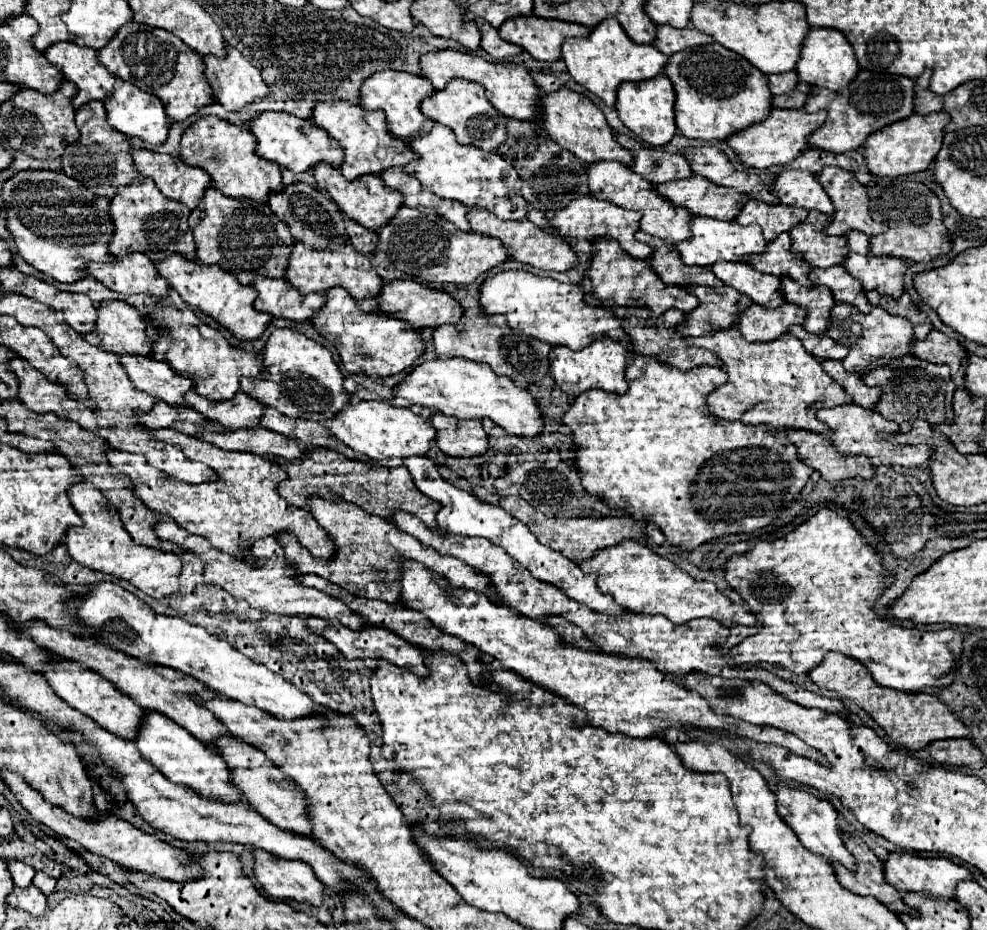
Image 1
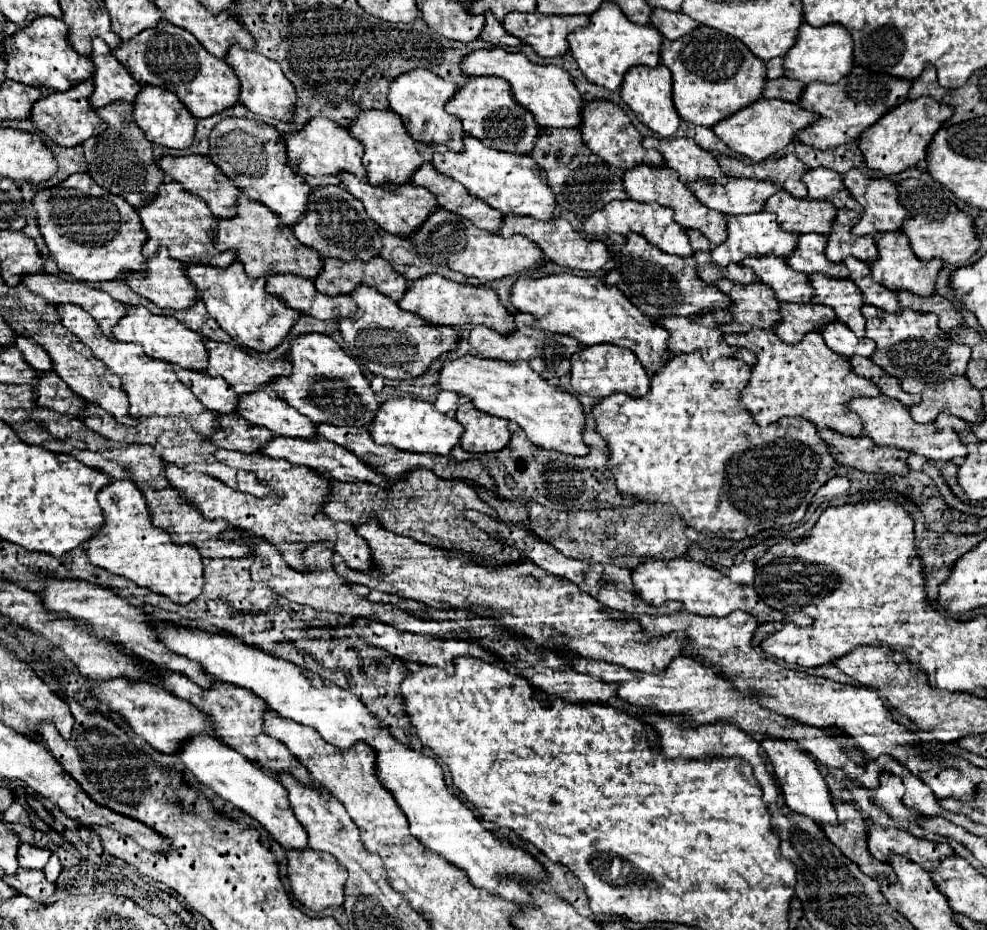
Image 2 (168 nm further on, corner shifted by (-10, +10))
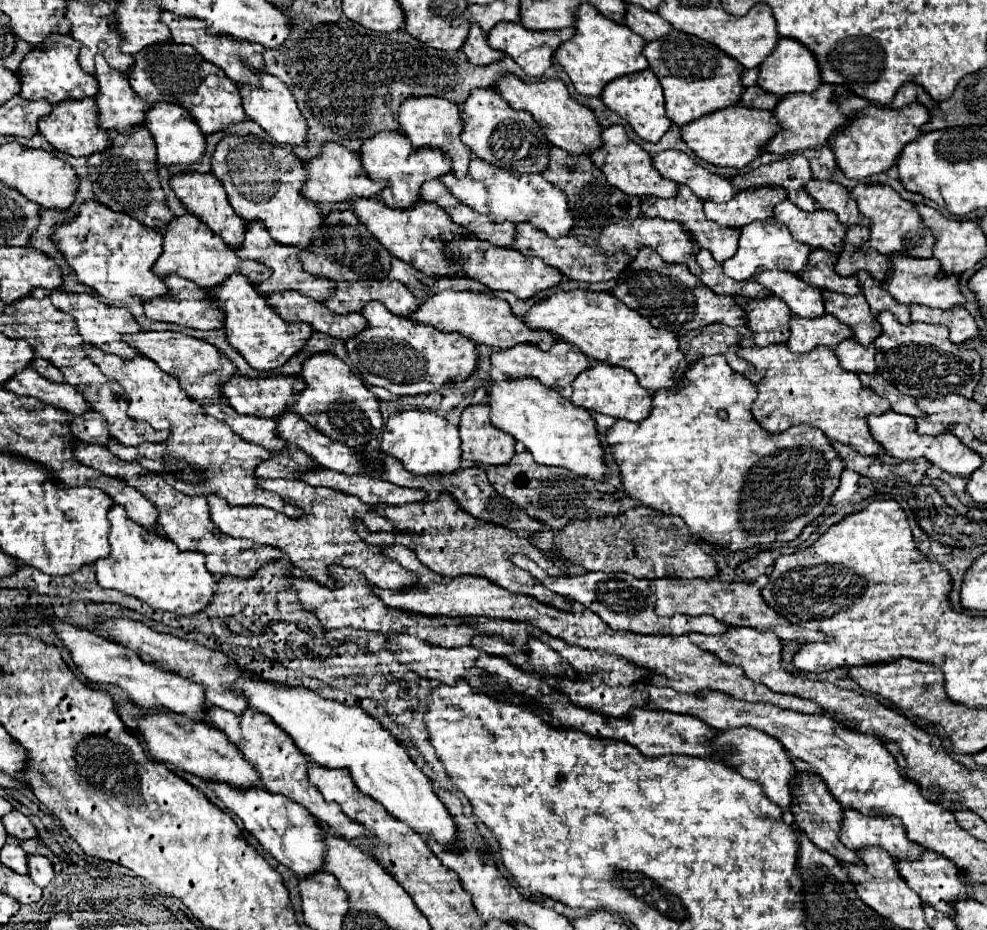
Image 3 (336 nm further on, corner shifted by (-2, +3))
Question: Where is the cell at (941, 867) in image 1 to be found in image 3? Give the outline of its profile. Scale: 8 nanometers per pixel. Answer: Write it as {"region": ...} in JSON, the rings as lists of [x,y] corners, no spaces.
{"region":[[[844,809],[840,841],[852,851],[860,851],[872,845],[882,847],[898,861],[916,861],[920,859],[922,851],[926,851],[906,837],[904,827],[896,819],[862,815],[852,809]]]}

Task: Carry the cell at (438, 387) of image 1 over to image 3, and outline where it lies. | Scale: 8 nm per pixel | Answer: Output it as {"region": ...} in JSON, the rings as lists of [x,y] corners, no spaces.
{"region":[[[484,379],[482,385],[488,391],[492,425],[520,441],[534,455],[536,463],[564,467],[590,479],[604,477],[602,445],[596,433],[596,423],[588,411],[578,409],[570,399],[564,399],[558,391],[536,383],[536,379]]]}

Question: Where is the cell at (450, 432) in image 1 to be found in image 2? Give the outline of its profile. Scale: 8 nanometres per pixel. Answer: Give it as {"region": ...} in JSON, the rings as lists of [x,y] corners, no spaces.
{"region":[[[470,402],[458,408],[456,420],[466,428],[460,438],[466,452],[498,452],[510,442],[508,422],[476,410]]]}

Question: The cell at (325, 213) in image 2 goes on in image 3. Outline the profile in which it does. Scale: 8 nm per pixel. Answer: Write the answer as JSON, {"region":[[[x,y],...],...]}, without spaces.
{"region":[[[330,211],[324,215],[324,223],[310,247],[298,247],[298,255],[306,271],[332,281],[386,279],[386,271],[390,269],[390,253],[368,233],[352,211]]]}

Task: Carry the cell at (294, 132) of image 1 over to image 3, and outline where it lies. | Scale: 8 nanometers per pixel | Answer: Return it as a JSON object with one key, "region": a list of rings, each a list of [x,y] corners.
{"region":[[[324,143],[324,147],[320,147],[320,155],[306,161],[304,169],[308,179],[302,185],[302,193],[316,203],[318,201],[336,203],[336,201],[350,201],[356,197],[376,197],[384,189],[384,183],[376,183],[364,173],[360,157],[354,151],[340,147],[340,143]]]}

